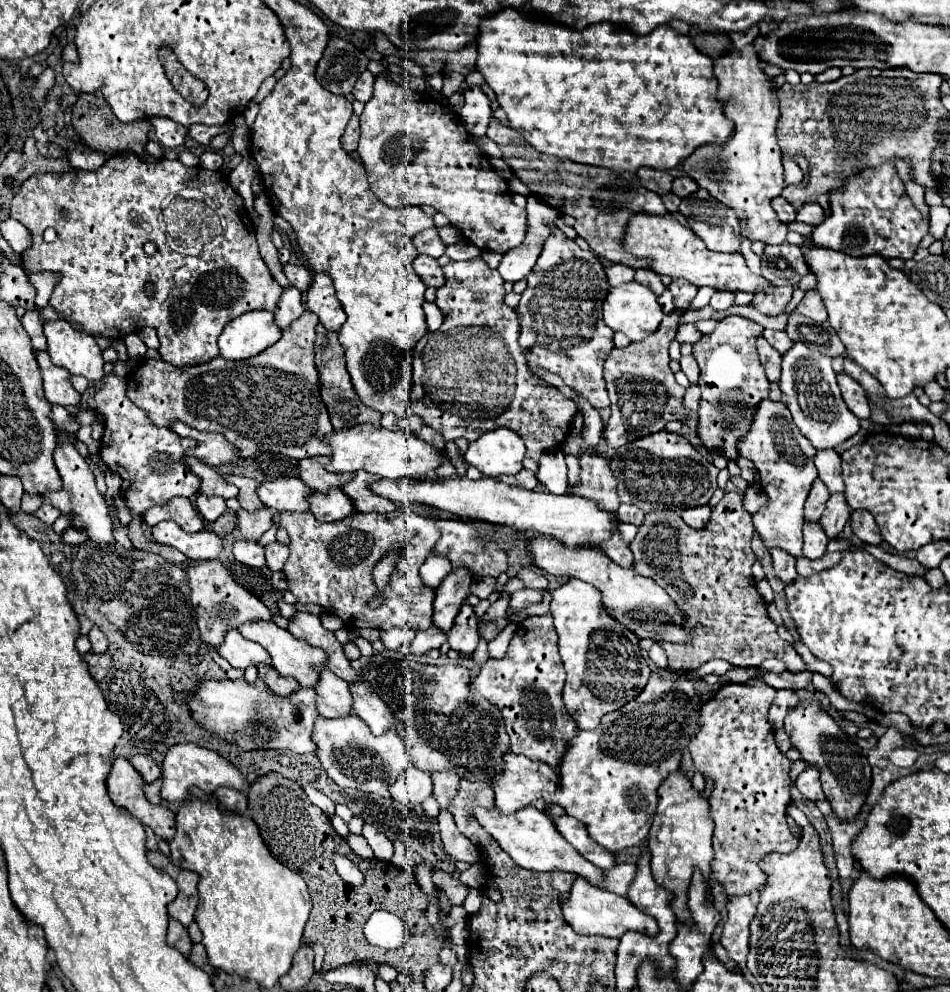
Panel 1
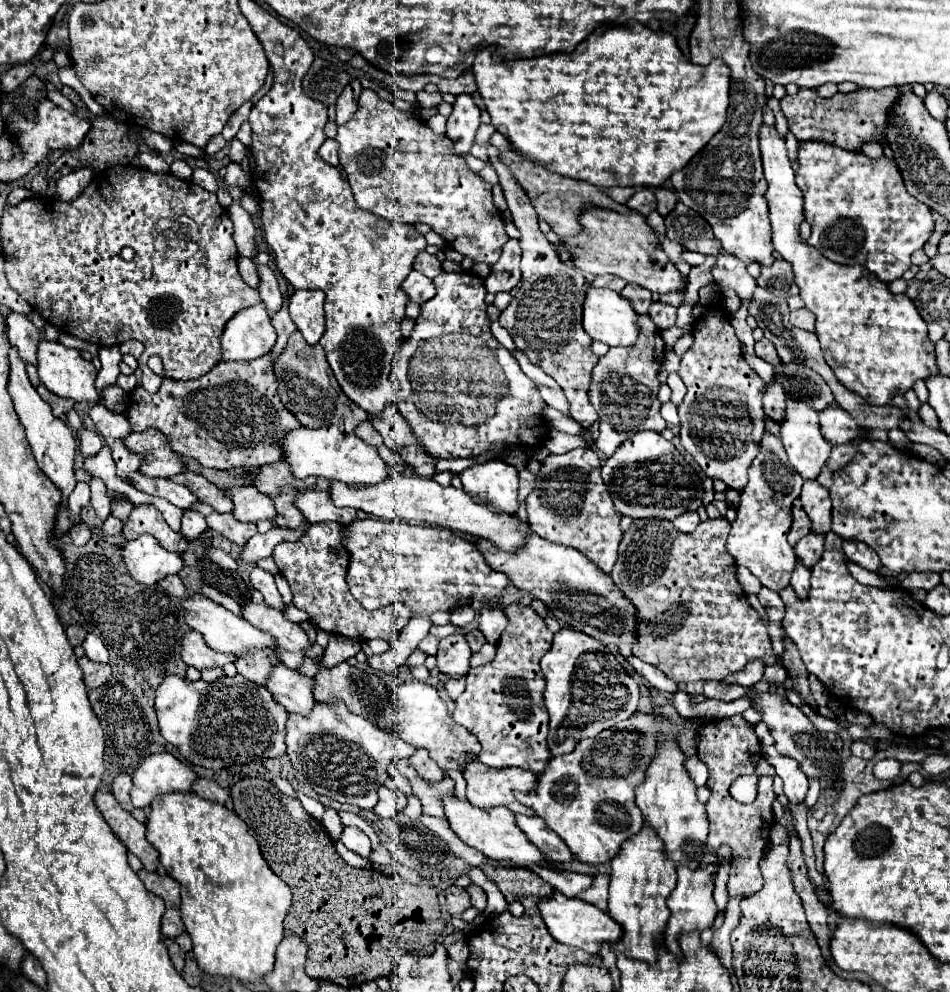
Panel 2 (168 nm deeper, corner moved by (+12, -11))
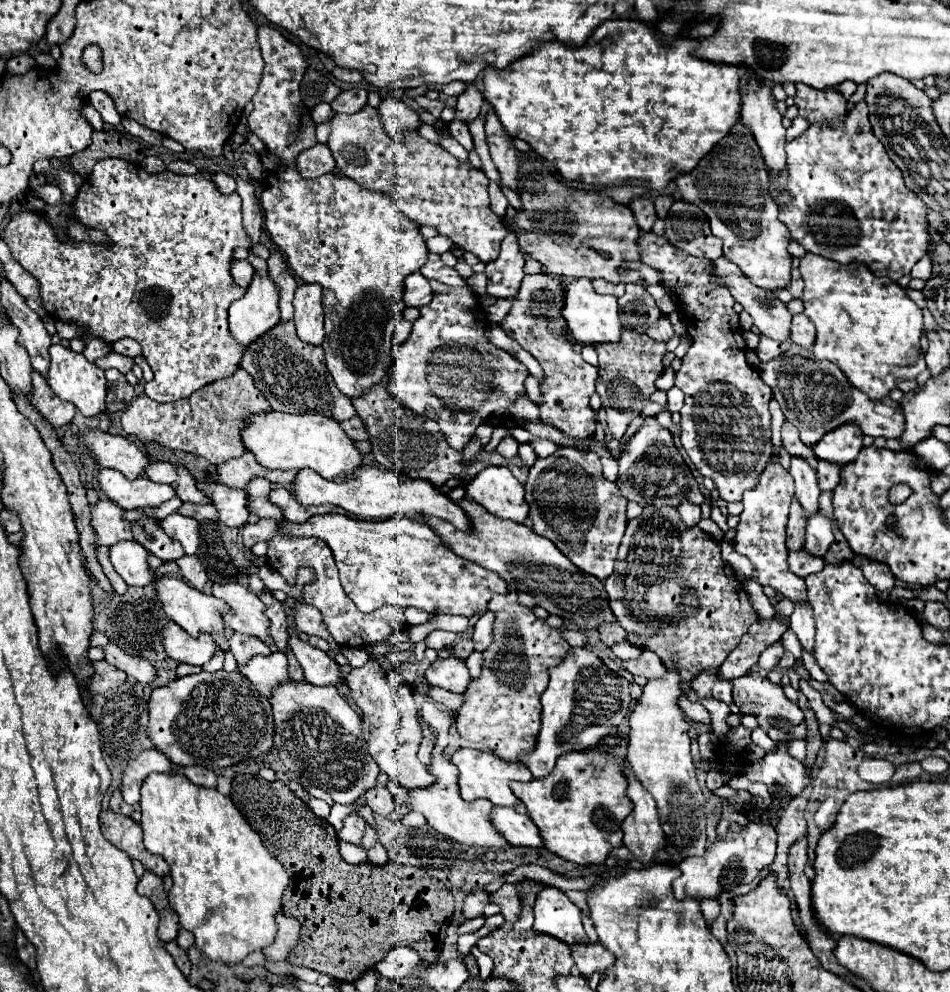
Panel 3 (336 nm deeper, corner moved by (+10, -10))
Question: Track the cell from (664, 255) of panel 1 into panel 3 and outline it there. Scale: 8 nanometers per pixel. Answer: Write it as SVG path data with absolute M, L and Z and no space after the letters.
M524 159L518 165L518 185L516 191L520 195L522 207L520 211L512 217L510 225L520 227L524 233L518 235L518 245L520 253L530 255L532 259L540 261L544 265L544 271L556 277L586 277L586 279L606 279L610 283L636 283L636 285L656 285L660 283L658 271L652 267L646 267L644 263L638 263L638 245L636 239L640 235L634 215L630 207L612 201L608 195L600 193L586 193L586 191L576 191L560 185L552 173L544 171L542 165L536 161Z

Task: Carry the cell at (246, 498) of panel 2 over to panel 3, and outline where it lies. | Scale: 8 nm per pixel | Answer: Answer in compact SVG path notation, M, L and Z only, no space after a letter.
M198 483L198 489L212 501L218 511L218 521L228 527L242 527L246 525L248 511L246 511L246 493L244 489L222 487L218 483Z

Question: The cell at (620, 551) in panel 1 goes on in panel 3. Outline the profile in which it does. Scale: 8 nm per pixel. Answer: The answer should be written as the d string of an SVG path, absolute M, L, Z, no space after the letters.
M562 447L550 457L536 459L524 487L532 529L550 539L580 571L606 581L614 571L616 551L628 525L628 501L620 495L616 483L604 477L600 457Z

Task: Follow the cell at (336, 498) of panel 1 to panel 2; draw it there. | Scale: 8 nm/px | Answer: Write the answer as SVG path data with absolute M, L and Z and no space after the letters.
M284 488L284 492L280 496L274 496L274 506L278 510L278 516L276 516L276 524L282 526L282 528L300 528L302 524L308 524L308 520L302 516L302 512L296 508L296 496L300 494L300 490L296 488Z

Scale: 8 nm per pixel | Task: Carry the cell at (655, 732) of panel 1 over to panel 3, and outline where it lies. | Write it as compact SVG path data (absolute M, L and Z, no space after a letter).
M598 745L588 751L574 751L558 757L554 771L546 779L532 779L528 783L512 781L510 789L526 805L528 817L540 829L544 847L576 865L602 865L608 853L616 847L622 847L622 819L630 813L630 801L626 799L626 777L618 775L618 763L610 755L602 755Z

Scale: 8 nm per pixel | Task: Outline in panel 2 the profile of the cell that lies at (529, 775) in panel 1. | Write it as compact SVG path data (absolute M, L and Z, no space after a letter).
M470 760L464 768L464 778L468 782L468 800L482 808L482 810L490 810L490 808L498 808L498 806L504 806L508 810L512 810L516 814L516 806L520 806L516 802L516 796L514 796L514 790L522 792L522 794L528 794L534 784L536 784L536 774L528 772L528 770L522 770L522 768L490 768L490 766L484 766L482 762L478 760Z

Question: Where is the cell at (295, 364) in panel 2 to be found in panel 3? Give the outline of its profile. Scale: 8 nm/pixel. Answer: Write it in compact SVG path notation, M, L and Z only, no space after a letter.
M280 321L262 337L244 347L240 367L246 369L258 391L266 397L272 409L284 413L320 413L324 417L342 421L356 415L352 401L342 395L326 371L324 349L318 345L306 345L300 341L294 329L294 321Z

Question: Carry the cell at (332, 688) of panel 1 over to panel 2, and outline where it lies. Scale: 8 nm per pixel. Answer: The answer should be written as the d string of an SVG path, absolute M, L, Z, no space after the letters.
M276 664L272 668L266 688L276 696L276 700L280 700L280 704L284 704L284 708L288 708L288 712L308 716L316 706L312 678L292 672L290 668L284 668L284 664Z

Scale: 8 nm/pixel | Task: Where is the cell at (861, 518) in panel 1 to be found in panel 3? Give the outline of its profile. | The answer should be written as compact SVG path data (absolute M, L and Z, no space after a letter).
M858 555L852 559L852 563L858 563L858 567L862 567L862 573L866 575L868 583L876 591L890 591L896 585L896 579L894 579L892 571L884 563L874 563L874 561L858 557Z

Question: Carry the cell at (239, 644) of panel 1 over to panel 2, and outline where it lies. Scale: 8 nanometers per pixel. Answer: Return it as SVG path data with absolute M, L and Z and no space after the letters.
M192 630L182 640L182 660L188 666L194 666L198 670L206 670L206 668L224 668L228 662L236 662L236 656L212 650L204 642L200 632Z

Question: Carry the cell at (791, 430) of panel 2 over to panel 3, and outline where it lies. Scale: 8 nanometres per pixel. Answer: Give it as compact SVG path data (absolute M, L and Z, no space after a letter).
M792 457L792 467L790 467L790 475L794 479L794 487L796 493L794 497L798 499L798 503L804 509L804 519L808 521L810 517L814 517L818 513L818 497L820 497L820 489L818 489L818 479L816 479L816 471L808 465L806 459L800 457Z

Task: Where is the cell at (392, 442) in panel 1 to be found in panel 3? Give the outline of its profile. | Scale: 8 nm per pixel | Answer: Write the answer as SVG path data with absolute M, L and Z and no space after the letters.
M280 411L248 415L240 439L246 451L254 453L256 461L268 469L310 467L324 479L334 479L338 475L350 475L350 471L362 463L360 451L356 451L352 439L342 431L338 421L324 415L290 415Z

